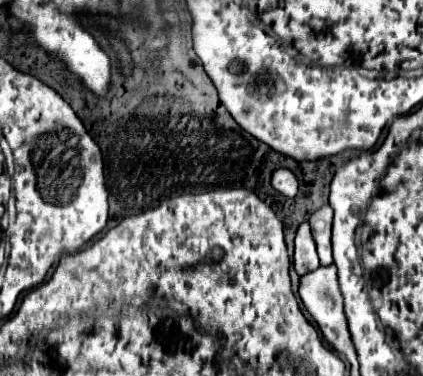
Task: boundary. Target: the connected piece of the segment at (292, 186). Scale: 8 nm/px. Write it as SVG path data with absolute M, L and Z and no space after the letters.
M276 169L272 175L272 185L276 191L280 191L286 197L296 197L300 187L296 175L290 169Z

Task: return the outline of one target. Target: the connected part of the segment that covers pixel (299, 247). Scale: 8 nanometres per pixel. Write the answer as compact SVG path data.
M302 223L296 231L296 251L294 251L294 269L298 275L306 275L320 267L320 259L316 253L316 245L310 233L310 225Z

